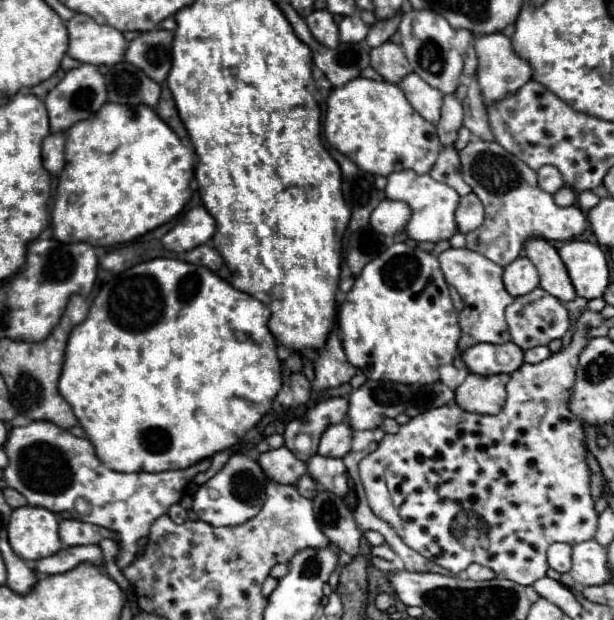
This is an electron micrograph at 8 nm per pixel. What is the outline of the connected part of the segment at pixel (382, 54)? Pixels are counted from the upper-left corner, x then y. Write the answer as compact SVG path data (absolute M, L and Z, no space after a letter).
M392 41L370 51L370 65L390 83L400 83L408 73L412 73L412 67L404 57L404 49Z

